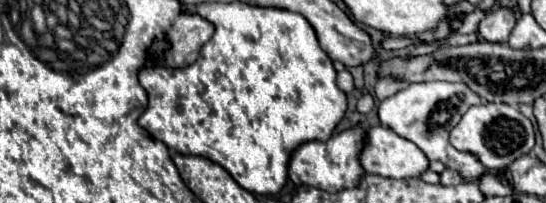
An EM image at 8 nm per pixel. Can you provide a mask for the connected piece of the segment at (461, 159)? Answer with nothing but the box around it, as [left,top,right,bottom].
[379,81,491,185]

